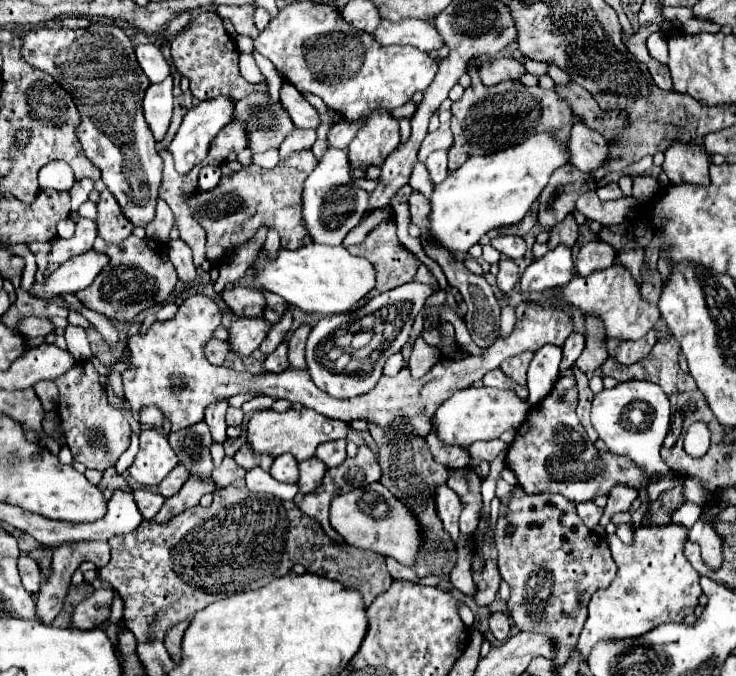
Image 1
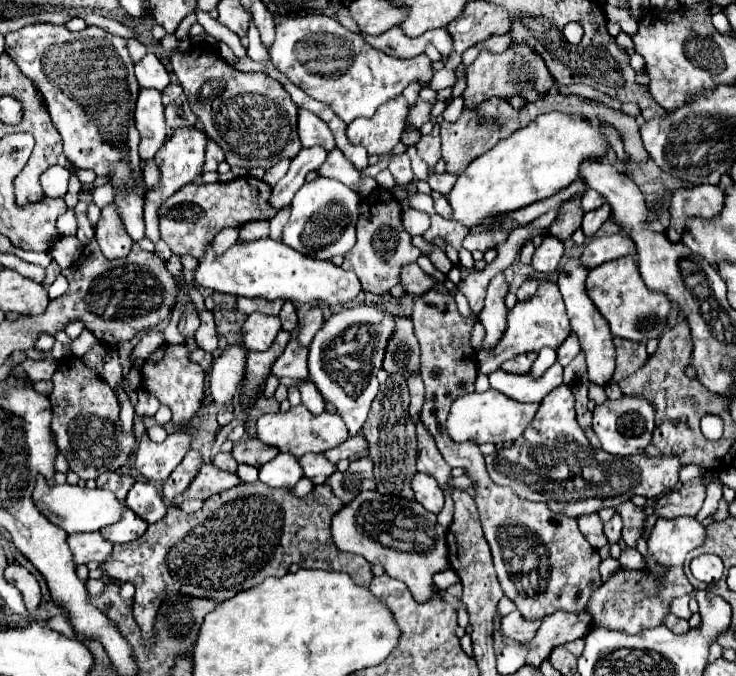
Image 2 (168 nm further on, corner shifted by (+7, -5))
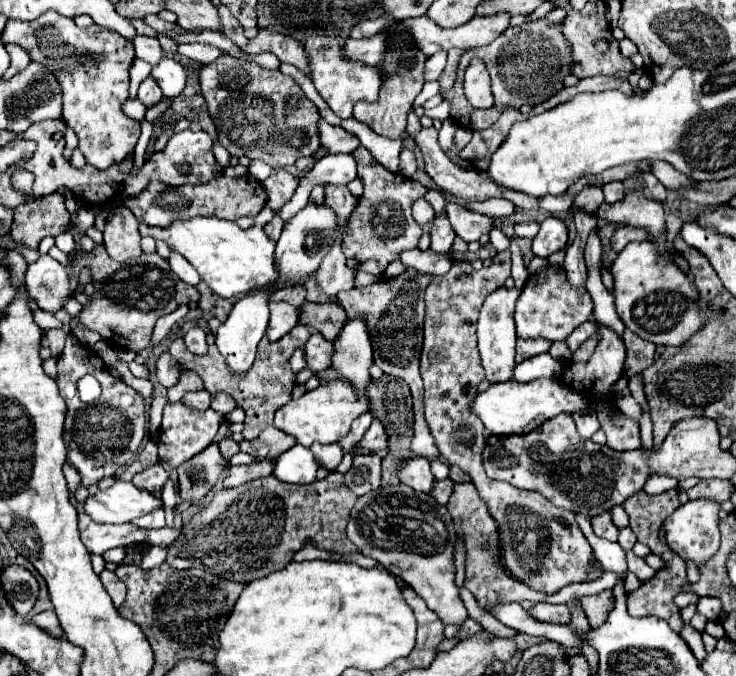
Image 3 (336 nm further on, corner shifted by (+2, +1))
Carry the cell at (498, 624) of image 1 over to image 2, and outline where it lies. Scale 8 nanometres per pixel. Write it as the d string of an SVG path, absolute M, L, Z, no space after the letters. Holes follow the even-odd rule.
M511 612L501 618L501 634L517 642L529 642L535 636L535 630L539 628L539 624L541 624L539 620L529 622L519 612Z

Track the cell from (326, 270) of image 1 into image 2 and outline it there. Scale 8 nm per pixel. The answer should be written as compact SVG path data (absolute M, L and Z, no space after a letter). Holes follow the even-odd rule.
M261 238L247 244L231 246L223 256L215 256L211 246L207 254L199 260L195 272L195 282L203 288L225 292L231 296L247 298L265 298L265 300L291 300L297 304L347 304L357 298L361 284L357 276L341 266L335 266L331 260L315 260L303 256L293 248L287 248L283 242L271 238Z

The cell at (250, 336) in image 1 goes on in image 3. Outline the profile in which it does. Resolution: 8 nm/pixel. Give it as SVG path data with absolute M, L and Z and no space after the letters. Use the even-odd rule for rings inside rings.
M270 302L270 326L266 336L270 340L280 340L296 324L300 324L300 308L288 302Z

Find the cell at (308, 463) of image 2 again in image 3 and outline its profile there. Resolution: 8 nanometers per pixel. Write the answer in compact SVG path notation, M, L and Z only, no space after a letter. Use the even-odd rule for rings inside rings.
M314 444L310 450L314 452L314 458L320 462L320 466L328 468L330 472L336 470L342 460L342 448L338 444Z

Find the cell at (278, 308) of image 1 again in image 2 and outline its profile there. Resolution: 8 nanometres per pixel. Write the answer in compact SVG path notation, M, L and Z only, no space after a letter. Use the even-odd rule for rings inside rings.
M285 302L281 312L279 312L279 320L281 320L281 328L283 330L293 330L297 326L297 314L295 314L295 306L291 302Z

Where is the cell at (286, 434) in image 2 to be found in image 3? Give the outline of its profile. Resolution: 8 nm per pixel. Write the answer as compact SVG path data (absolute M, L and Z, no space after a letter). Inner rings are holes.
M336 378L330 380L328 386L318 386L316 390L306 392L302 398L282 406L274 416L274 426L286 434L292 434L302 446L312 446L314 442L332 444L344 438L350 424L364 412L370 412L368 398L356 398L354 386L350 386L350 382L344 378Z

